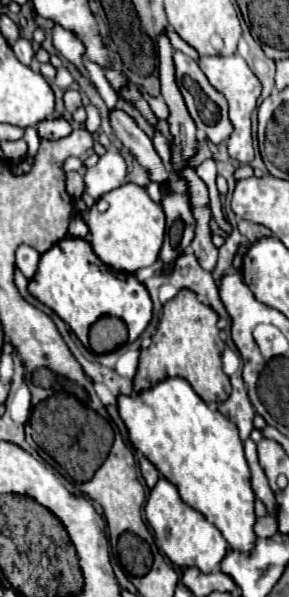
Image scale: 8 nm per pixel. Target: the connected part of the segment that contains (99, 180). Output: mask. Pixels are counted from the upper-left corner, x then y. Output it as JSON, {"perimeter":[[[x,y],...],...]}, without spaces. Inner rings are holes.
{"perimeter":[[[108,150],[104,156],[100,156],[98,164],[88,168],[84,174],[84,190],[94,200],[98,200],[102,194],[122,186],[126,180],[126,162],[120,156],[120,152]]]}

